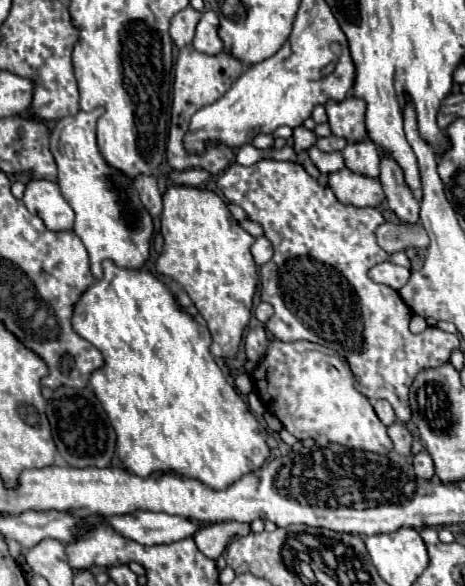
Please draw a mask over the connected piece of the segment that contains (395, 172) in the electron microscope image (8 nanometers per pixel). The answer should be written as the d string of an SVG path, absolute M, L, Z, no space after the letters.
M387 152L381 154L379 180L383 184L389 208L401 220L415 224L419 220L419 200L413 196L413 190L405 184L403 168Z

